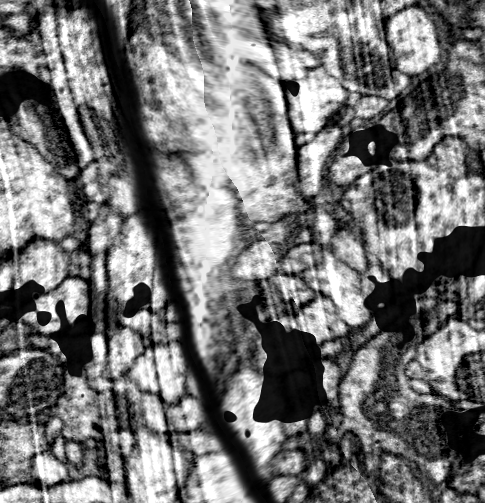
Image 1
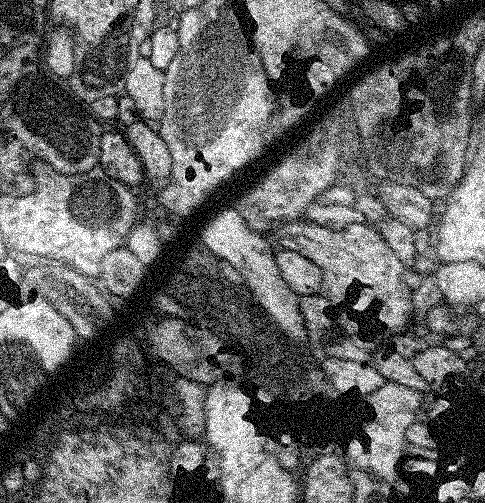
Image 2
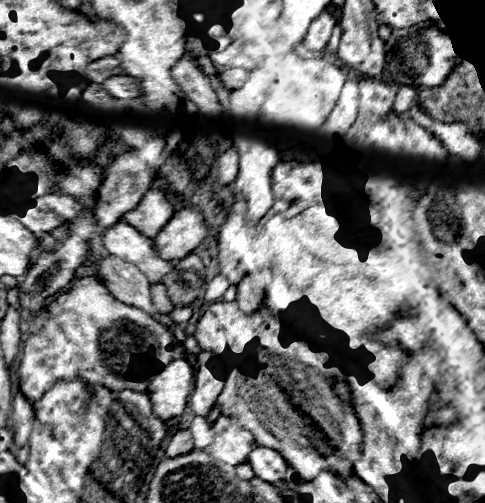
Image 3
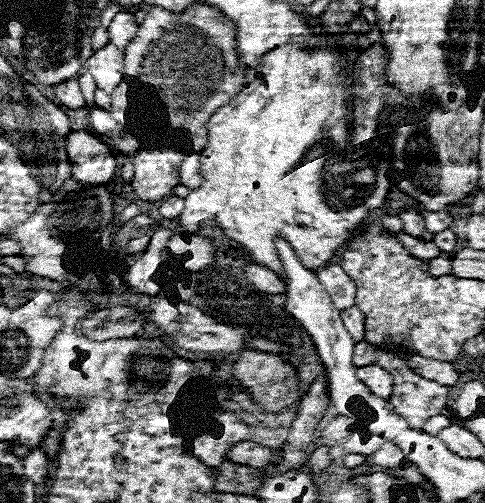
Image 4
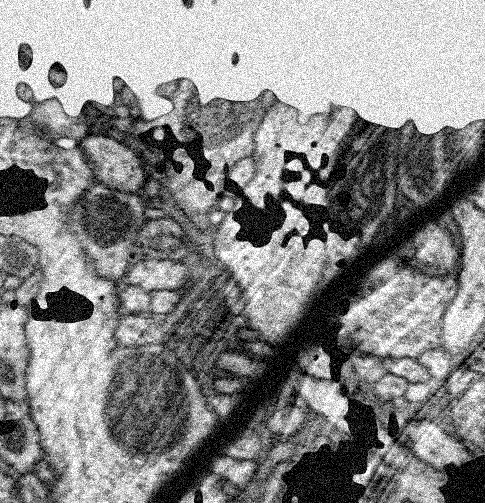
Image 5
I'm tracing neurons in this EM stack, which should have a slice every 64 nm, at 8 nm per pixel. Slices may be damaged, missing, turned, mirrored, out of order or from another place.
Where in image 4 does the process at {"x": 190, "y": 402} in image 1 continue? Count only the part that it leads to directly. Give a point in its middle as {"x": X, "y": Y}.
{"x": 340, "y": 428}

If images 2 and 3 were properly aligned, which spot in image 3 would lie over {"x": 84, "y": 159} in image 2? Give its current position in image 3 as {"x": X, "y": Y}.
{"x": 134, "y": 406}

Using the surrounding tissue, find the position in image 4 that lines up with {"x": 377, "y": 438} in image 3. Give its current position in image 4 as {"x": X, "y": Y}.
{"x": 245, "y": 18}

